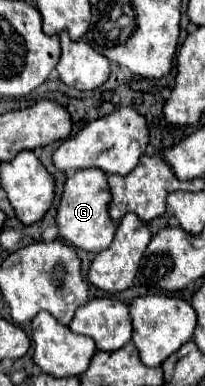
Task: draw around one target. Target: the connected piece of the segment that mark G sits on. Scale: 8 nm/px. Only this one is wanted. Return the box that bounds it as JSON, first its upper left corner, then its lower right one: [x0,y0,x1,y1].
[57,167,115,253]

